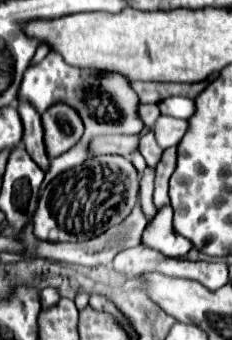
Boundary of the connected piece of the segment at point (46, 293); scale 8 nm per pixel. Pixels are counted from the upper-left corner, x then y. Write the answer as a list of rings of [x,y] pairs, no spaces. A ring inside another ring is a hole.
[[[48,287],[40,292],[40,302],[43,309],[54,306],[60,299],[57,289]]]

